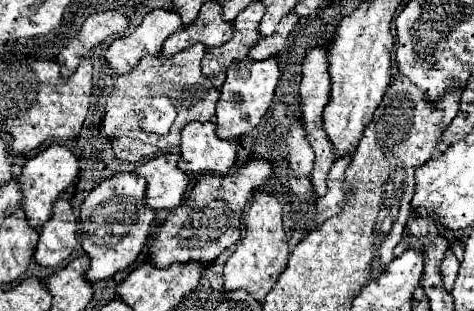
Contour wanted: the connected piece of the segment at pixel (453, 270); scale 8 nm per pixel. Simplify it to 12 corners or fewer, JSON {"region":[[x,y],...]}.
{"region":[[448,249],[440,275],[444,279],[446,291],[452,291],[458,259]]}

